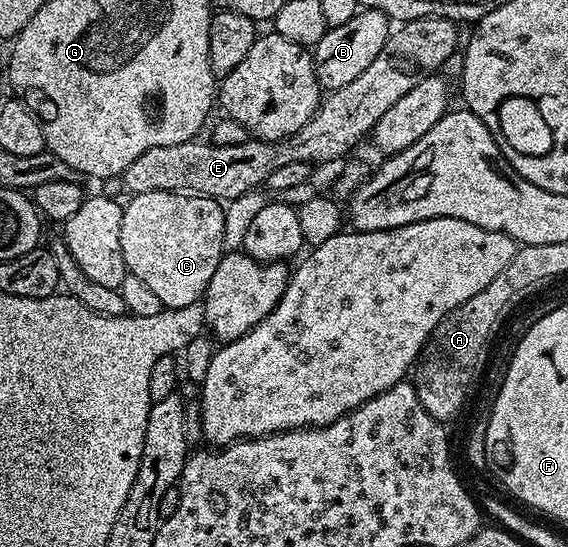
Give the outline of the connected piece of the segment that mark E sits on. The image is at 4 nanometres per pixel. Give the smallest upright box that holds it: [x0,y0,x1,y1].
[120,16,460,202]

